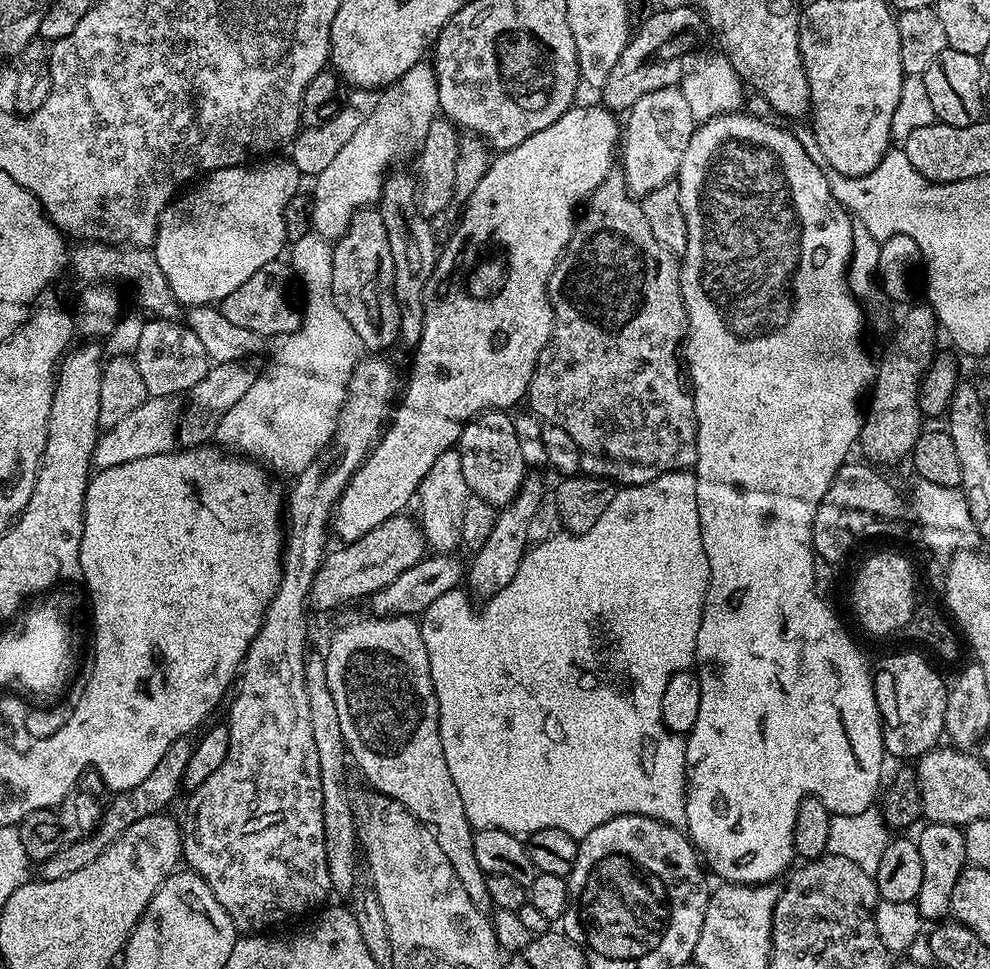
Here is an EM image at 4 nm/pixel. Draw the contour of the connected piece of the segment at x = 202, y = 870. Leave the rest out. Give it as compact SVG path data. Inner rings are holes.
M309 525L300 527L300 533L292 536L292 549L287 549L286 559L282 564L282 579L279 588L276 590L276 597L268 604L264 615L262 626L254 638L254 642L248 647L244 656L243 665L238 673L238 679L234 684L234 695L231 697L232 709L228 712L226 723L230 734L230 746L226 750L226 758L222 758L222 766L202 782L194 790L196 796L196 809L192 812L192 828L196 831L196 849L192 852L191 871L199 874L210 886L214 898L222 902L226 914L232 920L232 926L240 934L260 934L271 924L280 924L291 916L300 916L307 908L315 904L323 905L324 899L332 892L330 870L327 869L326 842L324 841L324 799L322 798L322 778L320 777L320 766L318 764L318 746L314 746L314 734L310 727L310 698L306 694L306 678L304 677L304 657L306 649L304 643L308 640L308 620L304 617L304 608L308 604L308 590L315 576L318 561L321 559L322 551L310 538Z

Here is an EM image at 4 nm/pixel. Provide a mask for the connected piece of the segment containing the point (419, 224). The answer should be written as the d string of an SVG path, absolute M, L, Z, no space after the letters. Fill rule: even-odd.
M389 175L378 201L382 222L386 222L386 238L390 238L390 254L394 258L394 275L391 277L392 293L400 311L399 347L415 350L420 345L424 325L424 291L426 282L436 265L438 240L432 233L418 203L418 180L412 176Z

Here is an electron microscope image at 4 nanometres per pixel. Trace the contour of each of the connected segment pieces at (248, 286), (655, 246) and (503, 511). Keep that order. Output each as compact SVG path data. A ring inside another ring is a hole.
M277 258L262 266L262 270L254 270L254 274L250 274L250 278L246 278L246 282L242 282L238 290L234 290L234 294L226 294L226 298L220 301L220 313L230 318L234 326L256 332L265 338L287 338L297 332L302 315L302 308L298 303L298 288L294 283L291 263L284 261L283 264L282 261L283 259Z
M613 170L608 173L608 176L593 190L592 195L587 197L586 208L588 204L588 213L581 215L577 219L576 226L572 230L572 237L570 242L566 246L566 250L563 255L557 261L554 270L551 275L548 276L548 307L550 309L550 315L552 318L552 334L548 337L548 344L542 350L542 354L538 358L536 363L536 369L532 375L532 381L528 387L528 395L526 397L527 406L537 417L540 418L554 418L555 423L562 426L562 430L566 430L566 434L570 434L570 438L574 438L574 446L578 446L580 451L580 472L586 476L594 476L601 480L609 482L615 482L620 486L631 486L634 484L645 484L650 482L654 478L658 478L662 474L667 472L683 472L691 469L696 463L696 455L698 454L698 446L696 445L696 411L694 410L694 398L692 397L692 390L689 381L686 379L685 369L682 367L682 345L686 340L686 329L688 327L688 315L684 309L684 303L682 302L682 294L680 293L680 266L677 257L670 251L666 250L658 241L654 238L654 234L650 234L650 222L646 218L644 208L641 207L633 197L628 194L628 187L624 181L623 171Z
M525 475L518 494L509 504L503 505L496 513L494 528L486 544L474 552L472 565L466 568L466 588L473 597L487 598L498 594L506 586L510 586L510 578L518 574L518 566L525 552L530 547L528 535L532 532L532 523L544 504L544 480L540 476ZM476 595L476 596L475 596Z

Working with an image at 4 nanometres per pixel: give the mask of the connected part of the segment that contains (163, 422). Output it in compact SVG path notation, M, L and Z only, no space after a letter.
M153 396L127 418L122 418L118 426L107 429L94 446L93 465L97 469L113 468L122 466L122 462L134 462L138 458L173 451L178 444L178 425L182 420L182 412L176 409L176 403L175 399L167 396Z

